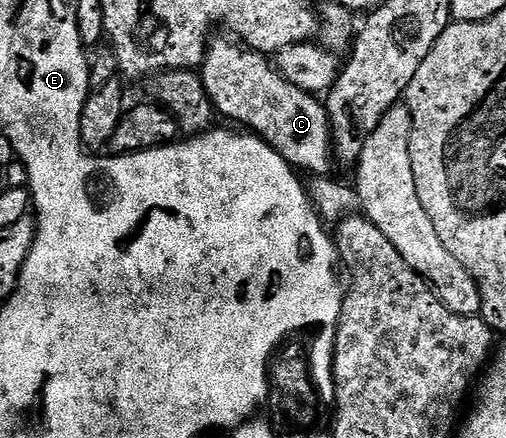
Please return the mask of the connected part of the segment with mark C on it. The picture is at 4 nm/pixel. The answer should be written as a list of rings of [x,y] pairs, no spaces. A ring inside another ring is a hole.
[[[227,38],[209,42],[204,62],[198,68],[213,108],[268,143],[294,169],[327,176],[334,164],[327,106],[321,100],[319,103],[313,92],[290,85],[260,52],[241,45],[235,38]]]

